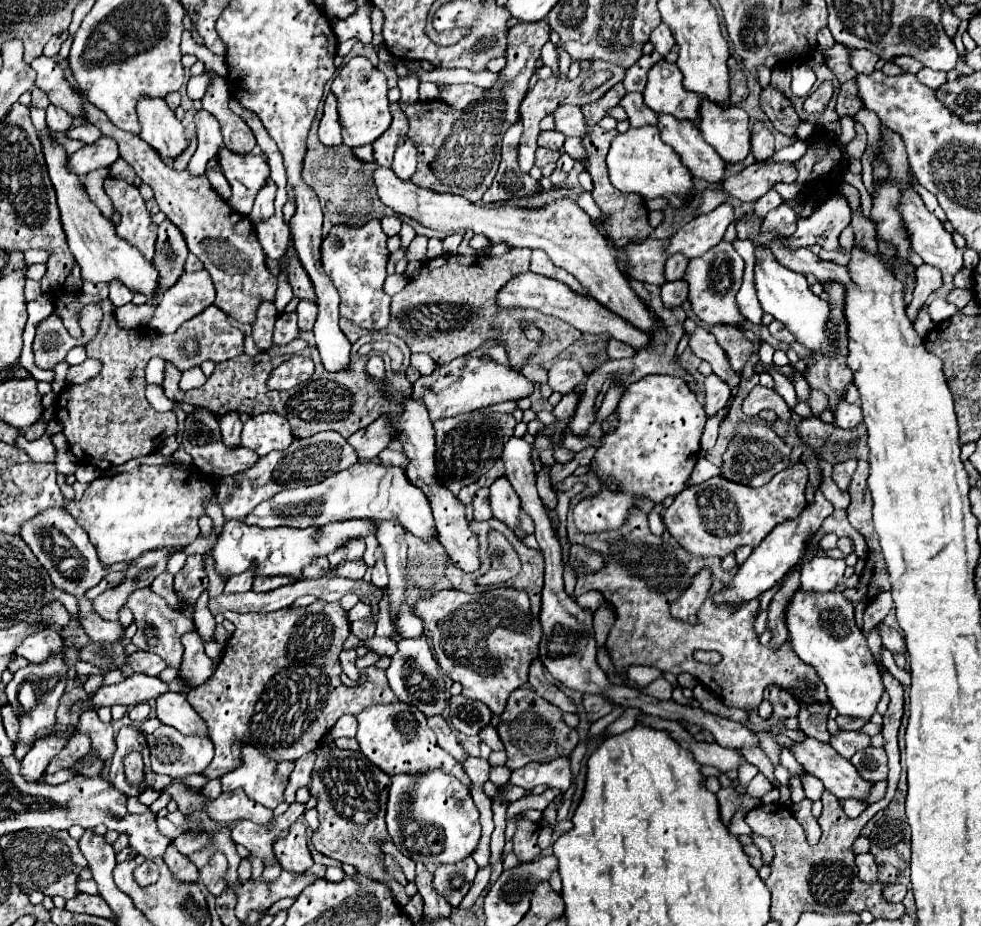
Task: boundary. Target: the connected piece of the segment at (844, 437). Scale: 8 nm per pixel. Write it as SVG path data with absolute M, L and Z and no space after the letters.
M819 417L803 419L797 425L801 439L815 451L819 459L825 459L831 465L849 461L849 459L869 459L867 447L867 429L863 423L851 429L825 423Z

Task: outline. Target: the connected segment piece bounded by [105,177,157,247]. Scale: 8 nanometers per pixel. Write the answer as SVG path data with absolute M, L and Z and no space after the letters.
M107 177L105 193L113 201L115 209L121 213L117 235L127 235L127 243L135 247L139 247L139 243L155 243L157 225L153 223L139 189L127 181Z

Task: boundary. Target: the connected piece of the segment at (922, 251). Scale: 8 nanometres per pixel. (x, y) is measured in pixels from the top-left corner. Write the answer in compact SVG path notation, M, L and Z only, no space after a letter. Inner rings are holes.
M905 191L903 193L903 205L901 205L901 215L905 219L905 227L907 231L911 231L911 243L913 243L913 251L927 263L937 267L943 275L957 275L963 269L963 253L961 249L955 247L951 233L943 227L943 223L927 211L925 203L921 201L921 197L917 193Z

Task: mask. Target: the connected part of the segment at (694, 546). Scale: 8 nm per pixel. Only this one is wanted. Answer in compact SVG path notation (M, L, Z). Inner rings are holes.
M803 463L783 469L767 485L755 489L733 483L725 477L713 477L705 485L689 485L667 507L663 521L671 537L691 555L723 557L739 545L757 547L775 525L787 517L799 515L805 507L805 487L809 471Z

